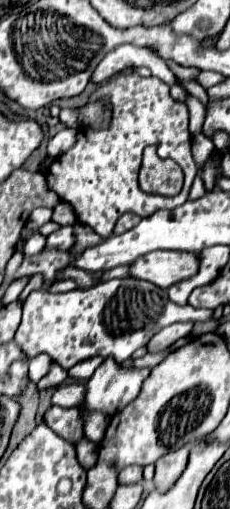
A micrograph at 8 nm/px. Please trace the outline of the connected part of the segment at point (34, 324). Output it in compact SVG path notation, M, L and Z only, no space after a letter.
M110 279L90 289L72 289L66 293L32 291L24 301L22 323L16 329L16 343L28 357L48 353L64 369L74 363L100 355L126 361L136 349L144 347L152 335L176 321L214 321L214 311L180 307L170 301L166 289L160 289L142 279Z

